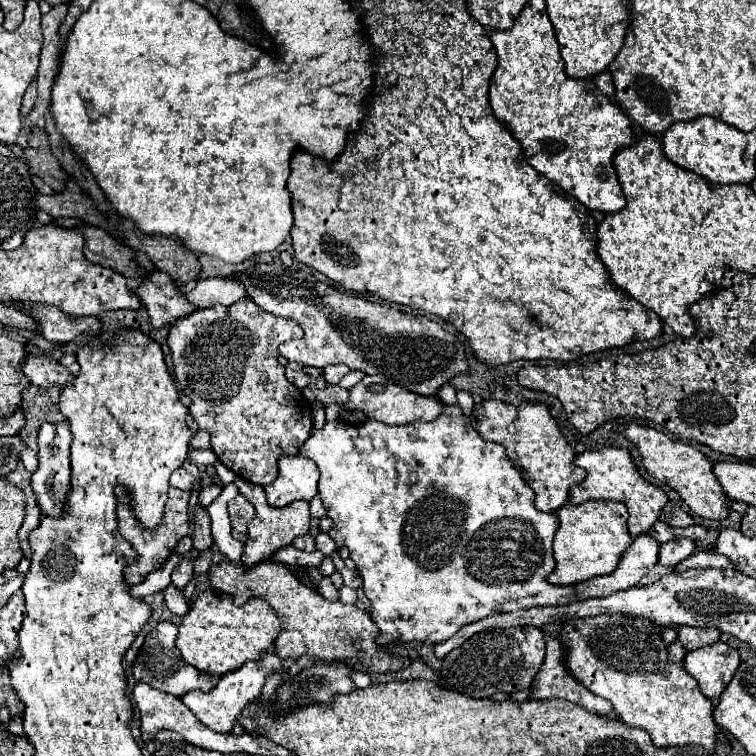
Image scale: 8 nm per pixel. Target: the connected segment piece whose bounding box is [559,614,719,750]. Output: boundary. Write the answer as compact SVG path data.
M591 616L565 622L559 632L567 646L571 674L593 694L607 698L625 726L645 730L657 748L703 746L715 748L719 726L713 720L713 702L701 694L697 680L683 666L667 660L661 630L649 620L629 616Z

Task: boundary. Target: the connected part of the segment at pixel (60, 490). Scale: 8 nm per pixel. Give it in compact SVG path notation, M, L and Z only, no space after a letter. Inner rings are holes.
M45 422L37 436L39 442L39 468L31 476L33 490L37 494L37 502L41 508L41 514L47 516L59 516L61 514L61 502L65 500L65 492L69 492L69 444L71 444L71 432L67 422Z

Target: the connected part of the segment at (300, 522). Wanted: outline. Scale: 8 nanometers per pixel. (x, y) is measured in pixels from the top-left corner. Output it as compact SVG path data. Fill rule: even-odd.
M239 476L235 478L235 484L239 486L241 494L245 498L249 498L249 502L257 510L257 516L249 522L249 540L251 542L247 542L245 550L243 550L243 564L245 566L253 566L257 562L267 560L281 546L289 546L295 536L303 536L303 534L309 532L309 518L311 518L311 514L309 514L309 502L295 500L293 504L289 504L285 508L273 508L273 506L267 504L265 492L263 492L261 486L257 486L257 484L253 484L253 482L245 480L245 478L239 478Z

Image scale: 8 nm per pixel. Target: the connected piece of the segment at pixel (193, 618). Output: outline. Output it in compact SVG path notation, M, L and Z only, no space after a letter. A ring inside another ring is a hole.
M211 588L191 602L189 612L181 620L175 644L183 660L193 668L221 676L241 668L247 660L259 660L261 652L273 650L279 628L279 620L265 600L249 598L243 606L235 606L233 596Z

